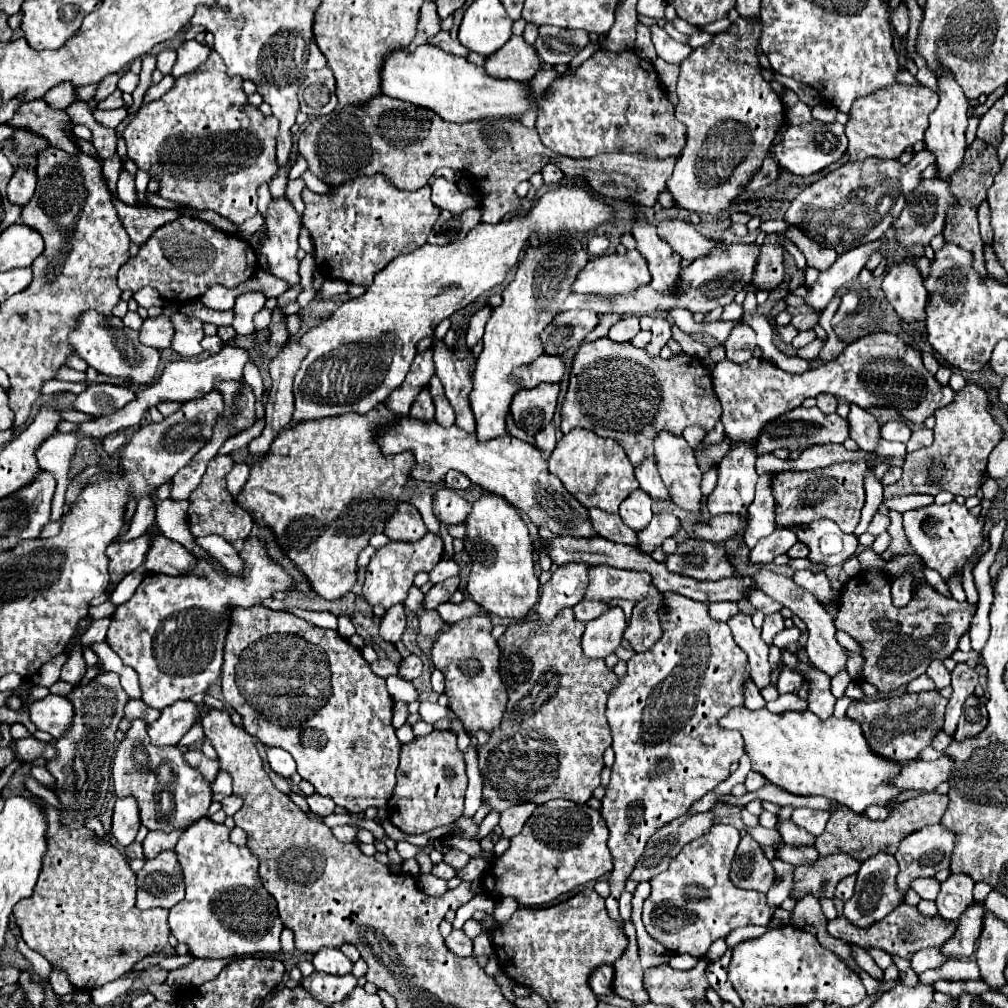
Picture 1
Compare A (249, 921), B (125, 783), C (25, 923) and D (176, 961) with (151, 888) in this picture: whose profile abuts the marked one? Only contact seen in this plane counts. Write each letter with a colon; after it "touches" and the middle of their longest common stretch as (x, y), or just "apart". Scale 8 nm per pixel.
A: touches (182, 879)
B: apart
C: touches (135, 899)
D: apart

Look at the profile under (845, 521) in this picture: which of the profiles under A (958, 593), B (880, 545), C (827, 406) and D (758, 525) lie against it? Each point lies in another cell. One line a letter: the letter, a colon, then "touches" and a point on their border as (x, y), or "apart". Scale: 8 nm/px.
A: apart
B: apart
C: apart
D: touches (774, 500)

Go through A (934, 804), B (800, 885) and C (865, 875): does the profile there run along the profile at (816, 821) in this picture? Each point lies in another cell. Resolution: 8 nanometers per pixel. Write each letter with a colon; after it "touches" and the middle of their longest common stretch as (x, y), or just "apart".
A: touches (825, 826)
B: apart
C: apart

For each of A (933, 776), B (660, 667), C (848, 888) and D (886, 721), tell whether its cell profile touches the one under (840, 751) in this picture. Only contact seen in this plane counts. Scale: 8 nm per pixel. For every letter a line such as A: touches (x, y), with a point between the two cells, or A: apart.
A: touches (893, 779)
B: touches (733, 729)
C: apart
D: touches (869, 743)

